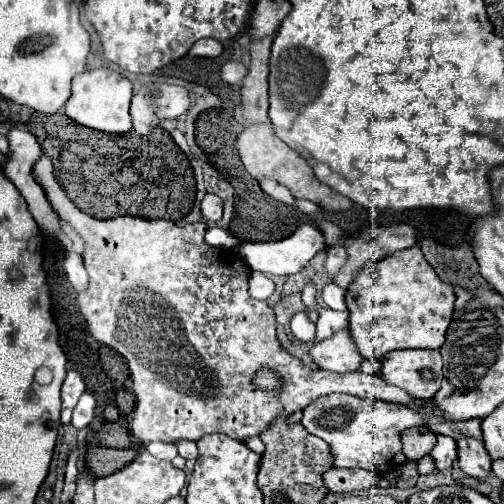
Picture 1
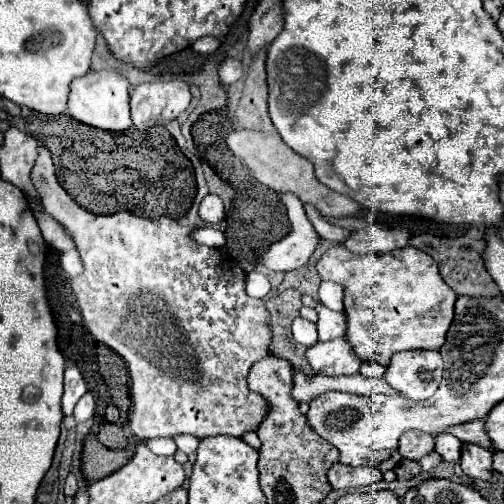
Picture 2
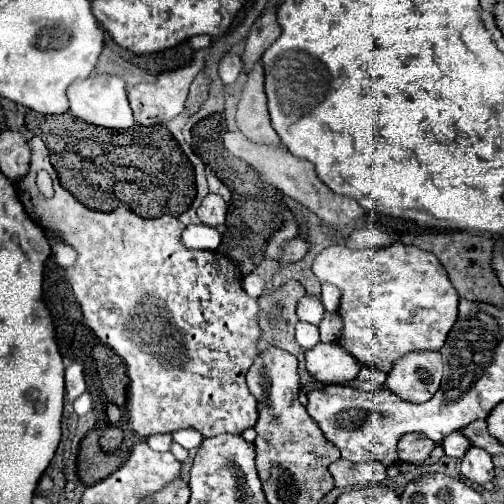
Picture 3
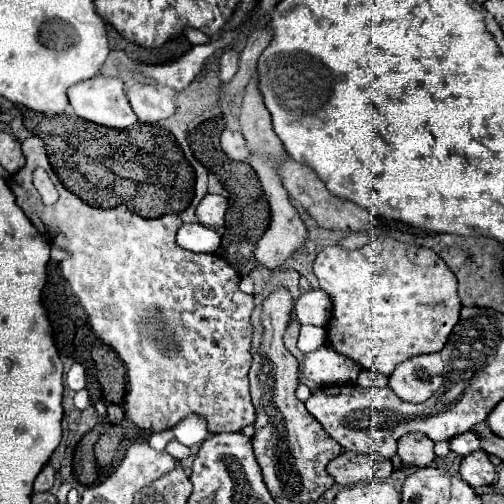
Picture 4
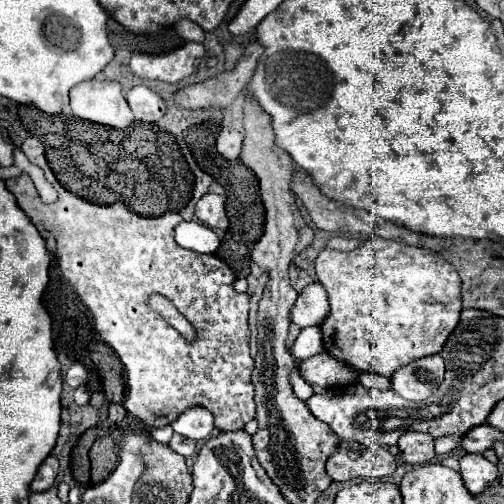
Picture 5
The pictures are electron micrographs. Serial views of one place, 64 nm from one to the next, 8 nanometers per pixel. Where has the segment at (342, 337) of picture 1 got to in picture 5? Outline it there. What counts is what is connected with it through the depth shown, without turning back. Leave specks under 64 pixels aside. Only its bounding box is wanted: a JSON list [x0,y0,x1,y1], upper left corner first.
[300,352,358,388]

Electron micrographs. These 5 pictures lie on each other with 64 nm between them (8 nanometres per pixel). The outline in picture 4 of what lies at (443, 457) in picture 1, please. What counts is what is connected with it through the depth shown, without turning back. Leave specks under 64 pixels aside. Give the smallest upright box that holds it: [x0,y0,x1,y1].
[450,432,480,456]

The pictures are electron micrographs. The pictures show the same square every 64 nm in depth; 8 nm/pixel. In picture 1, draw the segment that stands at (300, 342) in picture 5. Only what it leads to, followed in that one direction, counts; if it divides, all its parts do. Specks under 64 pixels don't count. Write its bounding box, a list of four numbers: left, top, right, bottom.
[292,312,314,342]

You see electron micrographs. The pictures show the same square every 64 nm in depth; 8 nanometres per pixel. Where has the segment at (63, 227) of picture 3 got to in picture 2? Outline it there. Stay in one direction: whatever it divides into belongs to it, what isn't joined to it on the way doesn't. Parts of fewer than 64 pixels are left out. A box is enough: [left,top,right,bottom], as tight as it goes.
[32,146,272,440]

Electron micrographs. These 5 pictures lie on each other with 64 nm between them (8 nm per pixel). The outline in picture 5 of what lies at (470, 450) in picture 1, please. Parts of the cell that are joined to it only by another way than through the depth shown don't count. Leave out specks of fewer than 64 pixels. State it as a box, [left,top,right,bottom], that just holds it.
[460,454,498,496]

